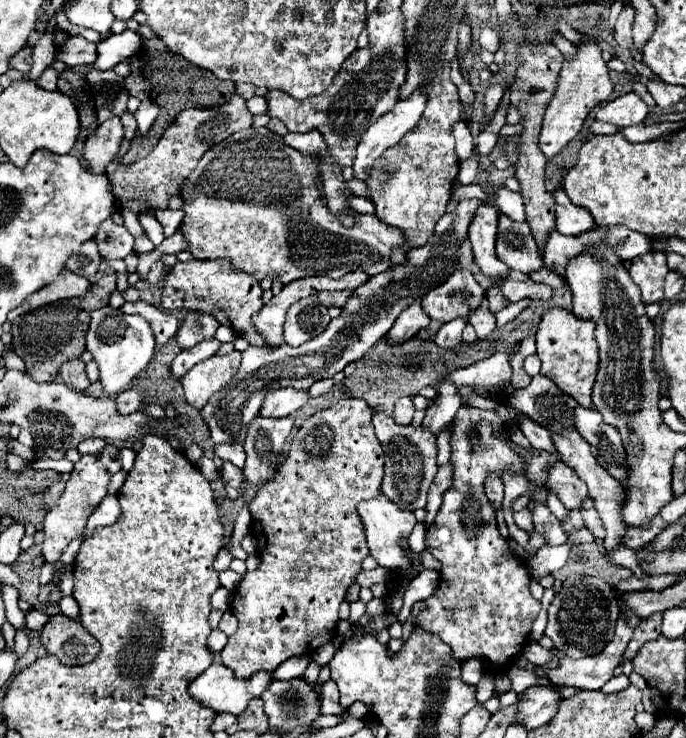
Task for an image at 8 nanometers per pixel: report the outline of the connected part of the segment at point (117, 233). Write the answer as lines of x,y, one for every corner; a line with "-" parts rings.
111,219
99,227
99,235
95,235
99,245
99,253
107,259
123,259
133,251
133,237
123,225
115,225

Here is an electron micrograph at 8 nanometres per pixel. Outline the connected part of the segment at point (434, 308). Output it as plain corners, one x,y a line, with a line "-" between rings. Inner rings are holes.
455,269
443,285
421,299
421,307
431,319
447,323
455,317
467,317
471,309
479,307
483,297
485,289
479,287
475,277
467,269

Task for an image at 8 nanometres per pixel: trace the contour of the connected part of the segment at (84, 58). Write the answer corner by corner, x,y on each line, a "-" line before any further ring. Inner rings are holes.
69,37
69,41
59,47
57,59
65,61
67,65
93,63
97,59
97,45
83,37

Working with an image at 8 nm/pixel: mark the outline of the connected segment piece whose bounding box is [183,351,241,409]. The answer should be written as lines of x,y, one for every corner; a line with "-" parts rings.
231,351
225,357
211,357
203,363
197,363
185,377
183,377
183,391
187,402
201,409
211,398
213,393
227,387
233,379
235,371
239,369
241,353

